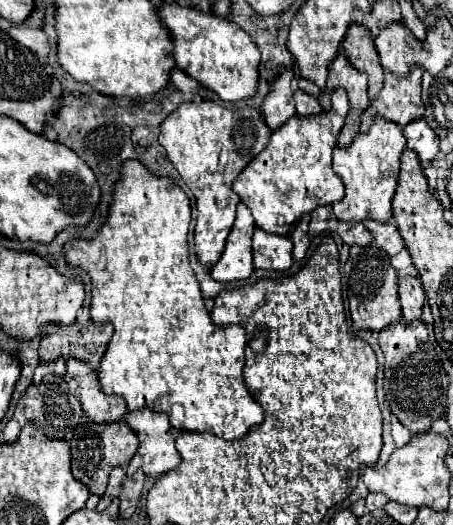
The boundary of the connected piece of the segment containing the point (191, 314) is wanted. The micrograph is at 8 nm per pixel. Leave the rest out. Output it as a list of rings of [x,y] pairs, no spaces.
[[[129,159],[123,161],[119,179],[115,181],[113,187],[113,201],[109,205],[109,213],[105,223],[97,229],[97,235],[91,239],[71,239],[67,245],[63,245],[65,257],[71,265],[79,265],[83,267],[89,277],[91,277],[91,319],[93,321],[111,321],[115,327],[113,339],[109,341],[107,347],[107,355],[103,355],[103,363],[99,363],[99,381],[101,381],[101,389],[105,393],[115,393],[121,395],[127,401],[127,409],[141,409],[143,405],[151,407],[153,411],[163,411],[167,413],[171,425],[175,429],[183,429],[183,431],[209,431],[217,437],[223,437],[227,441],[239,439],[243,437],[253,425],[263,423],[265,411],[261,409],[261,405],[251,397],[251,393],[247,391],[247,385],[243,383],[243,363],[245,363],[245,329],[241,325],[227,325],[227,327],[219,327],[211,321],[209,311],[203,305],[203,295],[199,289],[199,281],[189,265],[189,243],[187,243],[187,233],[189,233],[189,221],[191,221],[191,209],[189,209],[189,199],[183,193],[183,189],[179,185],[175,185],[175,181],[171,181],[171,177],[163,177],[163,175],[155,175],[153,171],[147,171],[147,167],[143,167],[143,163]]]

